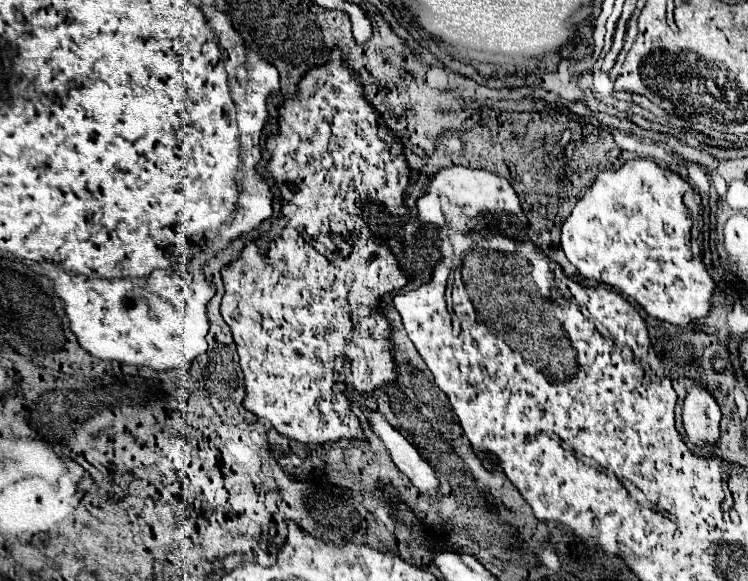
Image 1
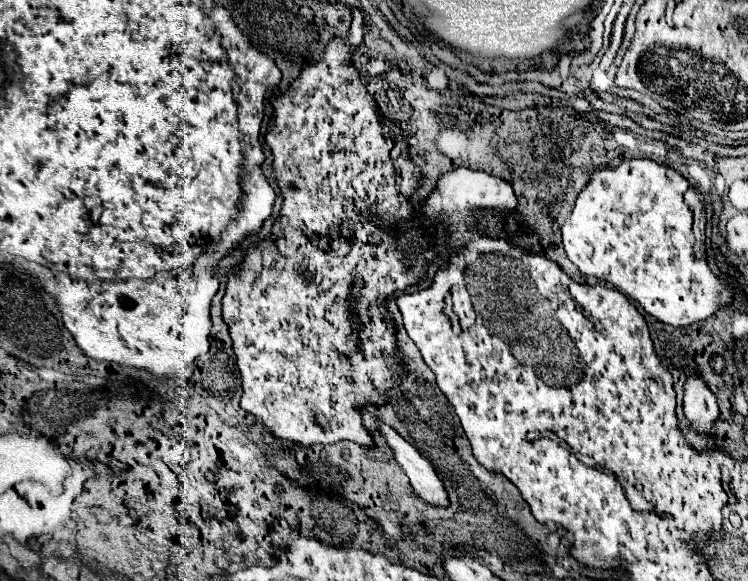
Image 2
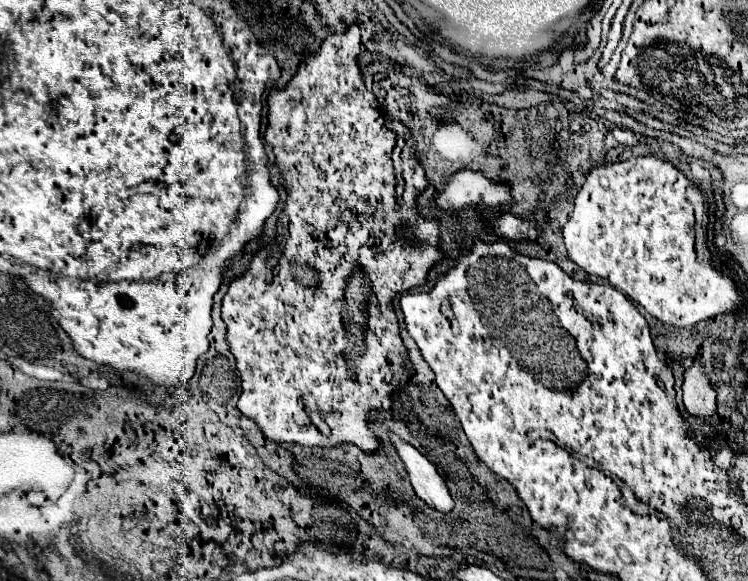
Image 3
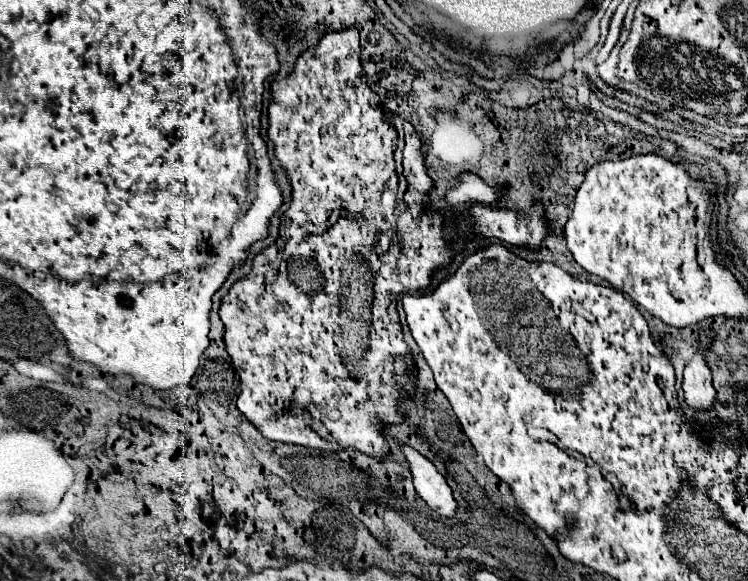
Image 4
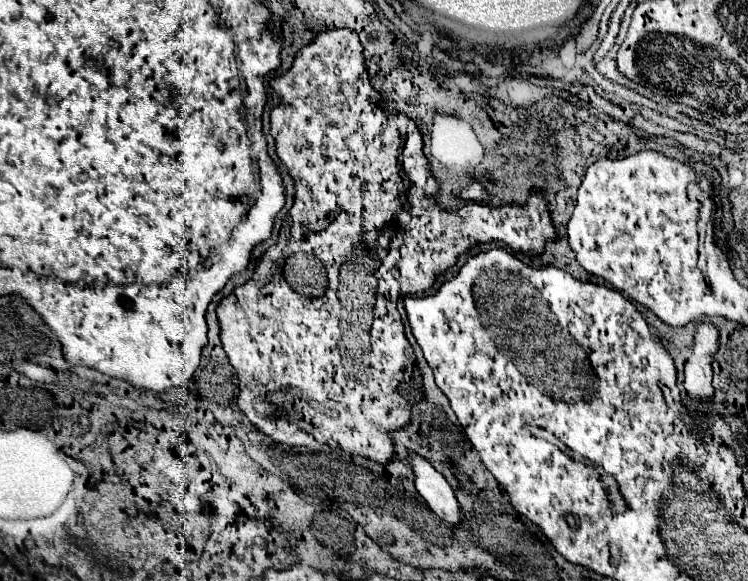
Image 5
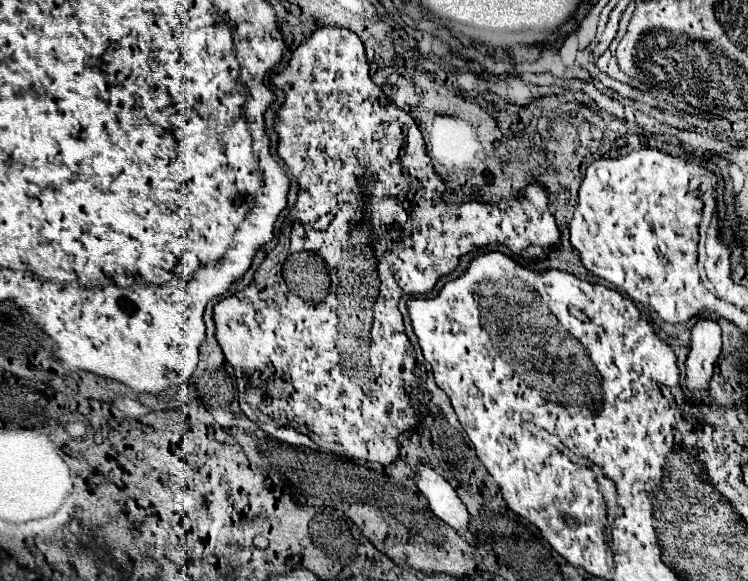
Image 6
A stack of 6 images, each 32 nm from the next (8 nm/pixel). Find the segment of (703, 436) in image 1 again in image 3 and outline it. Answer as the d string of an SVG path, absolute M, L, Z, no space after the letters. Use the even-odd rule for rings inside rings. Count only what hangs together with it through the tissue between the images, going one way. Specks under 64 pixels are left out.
M700 358L684 370L684 406L692 416L710 418L716 412L716 392Z

